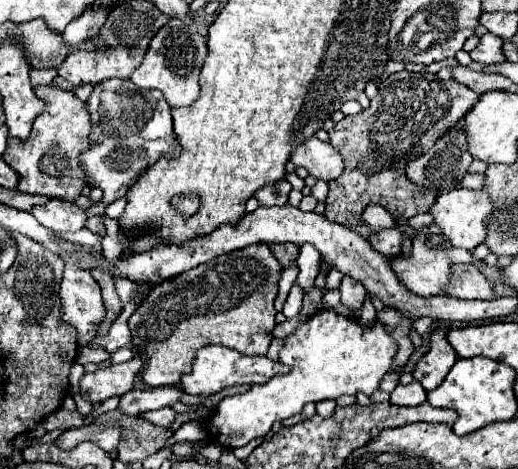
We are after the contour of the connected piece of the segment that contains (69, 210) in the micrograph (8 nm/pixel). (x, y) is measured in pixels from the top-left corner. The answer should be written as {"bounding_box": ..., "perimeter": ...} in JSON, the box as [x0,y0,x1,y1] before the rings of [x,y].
{"bounding_box":[31,200,87,234],"perimeter":[[[49,200],[43,206],[35,206],[31,208],[31,214],[37,218],[37,222],[41,222],[45,228],[53,230],[55,234],[63,234],[63,232],[77,232],[85,226],[87,220],[87,210],[77,206],[75,202],[67,202],[67,200]]]}

